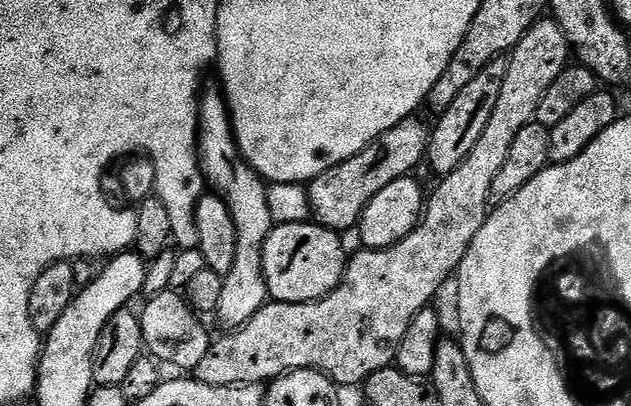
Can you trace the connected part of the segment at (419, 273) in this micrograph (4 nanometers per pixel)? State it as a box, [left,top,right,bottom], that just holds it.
[192,17,571,388]

